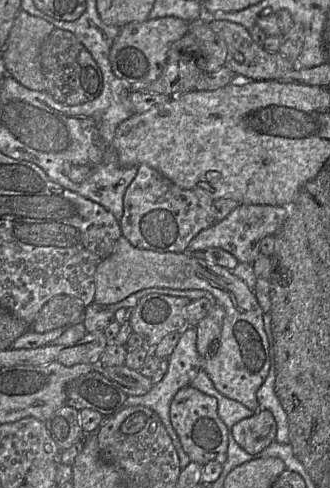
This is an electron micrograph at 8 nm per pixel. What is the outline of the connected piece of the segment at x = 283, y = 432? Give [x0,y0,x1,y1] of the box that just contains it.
[256,361,289,444]

